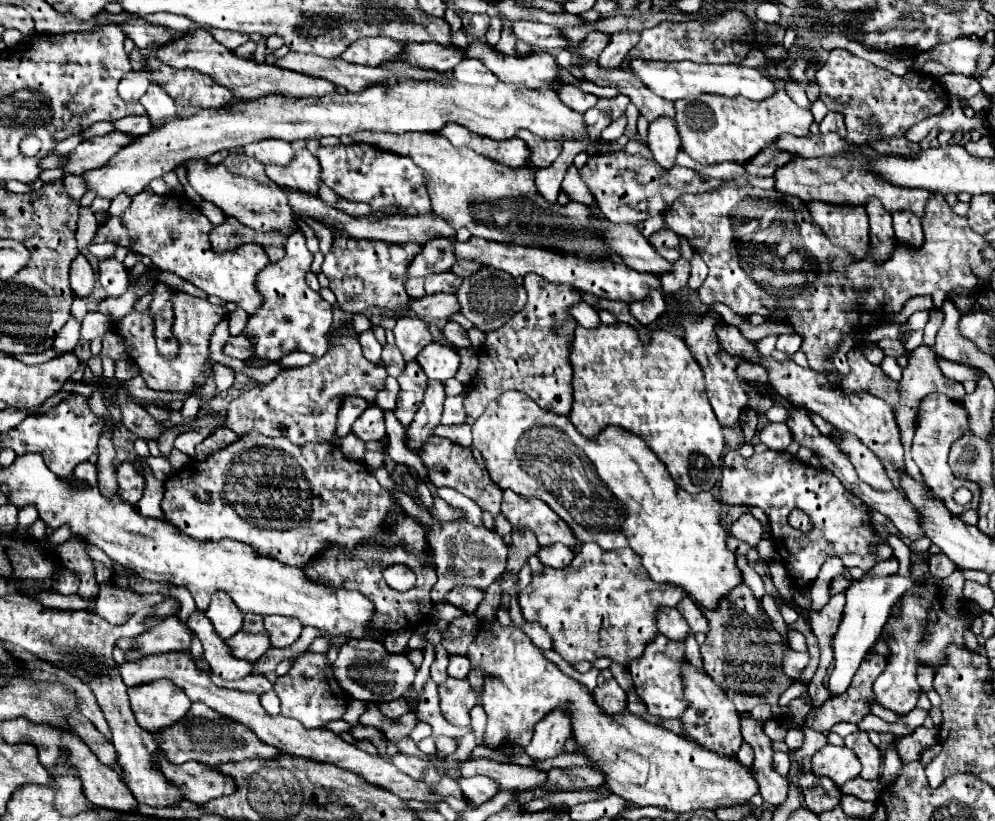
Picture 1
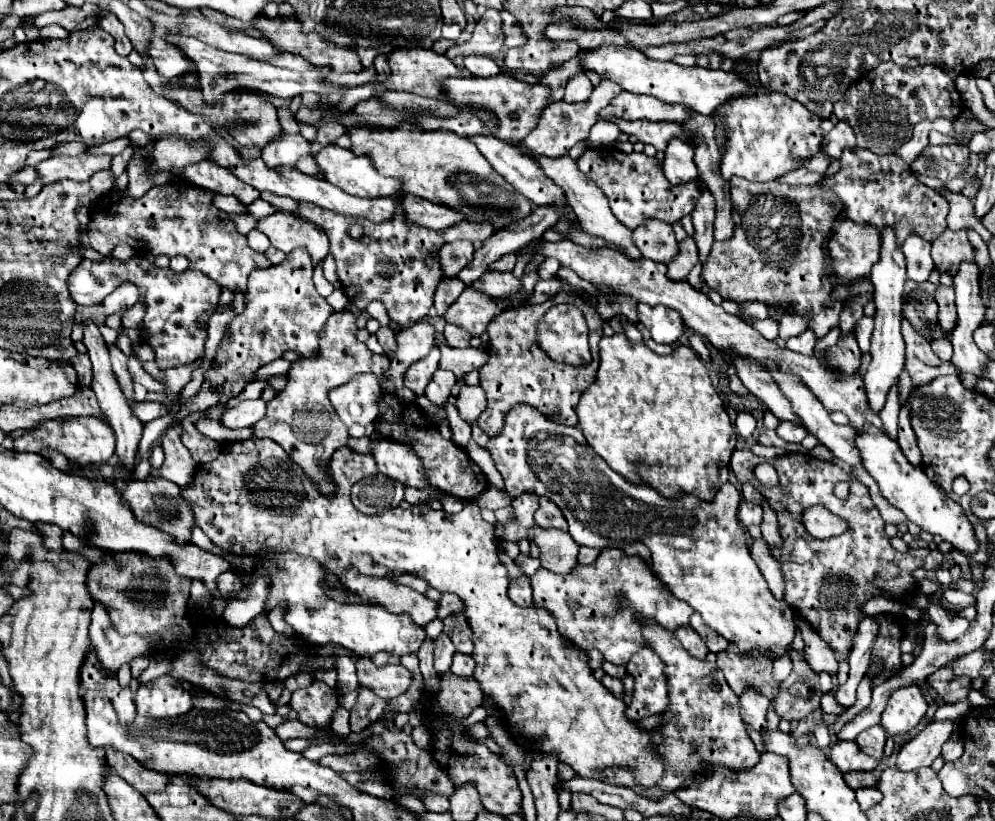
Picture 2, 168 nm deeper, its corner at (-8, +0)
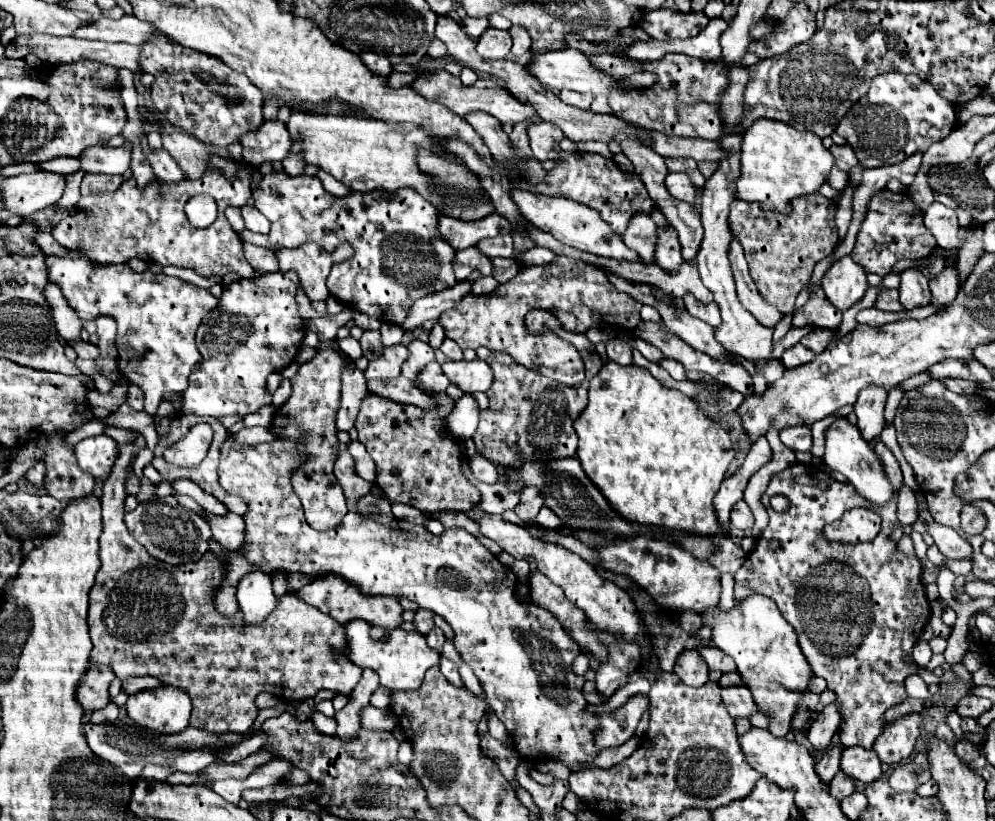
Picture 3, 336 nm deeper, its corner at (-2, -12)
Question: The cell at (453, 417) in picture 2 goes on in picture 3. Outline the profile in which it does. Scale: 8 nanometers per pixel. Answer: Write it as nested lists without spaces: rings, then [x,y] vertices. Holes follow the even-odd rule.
[[[402,375],[390,377],[390,379],[370,379],[366,381],[366,387],[368,391],[396,403],[414,403],[418,407],[428,407],[428,405],[434,407],[434,403],[430,403],[430,399],[426,399],[422,391],[418,391],[414,383]]]

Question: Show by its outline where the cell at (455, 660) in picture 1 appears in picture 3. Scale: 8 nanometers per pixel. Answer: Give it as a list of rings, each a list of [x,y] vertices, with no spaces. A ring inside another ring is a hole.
[[[442,657],[442,659],[440,659],[440,671],[442,671],[442,675],[444,675],[444,677],[454,685],[454,687],[464,687],[464,683],[462,683],[462,679],[460,679],[458,665],[456,665],[456,663],[452,663],[450,659]]]

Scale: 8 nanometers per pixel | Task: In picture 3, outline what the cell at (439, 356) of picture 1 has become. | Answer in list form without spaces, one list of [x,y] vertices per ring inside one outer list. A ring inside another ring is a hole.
[[[474,359],[474,361],[446,361],[442,365],[444,375],[456,383],[464,393],[476,393],[476,391],[488,391],[492,385],[492,369],[486,361]]]

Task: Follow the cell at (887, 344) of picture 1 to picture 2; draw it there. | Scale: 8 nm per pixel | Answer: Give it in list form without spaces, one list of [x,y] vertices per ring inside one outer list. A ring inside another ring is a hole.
[[[906,317],[902,319],[901,332],[906,341],[906,369],[910,371],[916,385],[930,383],[940,375],[958,373],[952,363],[944,363],[934,355],[934,351],[930,349],[930,341],[916,333],[916,329]]]

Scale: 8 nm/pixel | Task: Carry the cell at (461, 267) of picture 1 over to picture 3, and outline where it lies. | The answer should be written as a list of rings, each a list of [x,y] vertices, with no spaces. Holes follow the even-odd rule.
[[[498,257],[498,259],[492,259],[492,263],[494,263],[492,277],[494,277],[498,283],[510,281],[510,279],[520,271],[520,267],[518,267],[518,263],[516,263],[514,259],[502,259],[502,257]]]

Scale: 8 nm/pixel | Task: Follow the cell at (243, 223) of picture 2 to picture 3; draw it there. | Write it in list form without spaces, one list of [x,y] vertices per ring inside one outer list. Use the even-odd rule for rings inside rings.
[[[243,243],[243,252],[246,261],[252,265],[252,269],[256,269],[260,273],[278,271],[278,259],[276,259],[274,251],[262,249],[262,247],[254,247],[252,243]]]

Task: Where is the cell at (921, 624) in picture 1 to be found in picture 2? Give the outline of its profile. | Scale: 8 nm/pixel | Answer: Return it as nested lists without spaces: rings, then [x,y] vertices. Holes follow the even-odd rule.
[[[918,683],[898,687],[888,699],[880,725],[890,735],[904,735],[920,723],[920,719],[926,715],[926,711],[928,711],[928,703],[926,703]]]

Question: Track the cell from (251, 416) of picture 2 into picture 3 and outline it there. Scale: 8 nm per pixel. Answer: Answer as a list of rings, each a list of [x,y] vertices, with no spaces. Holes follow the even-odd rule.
[[[266,405],[256,413],[250,413],[244,417],[244,427],[254,427],[254,425],[262,425],[262,427],[270,427],[272,419],[274,419],[276,407],[274,405]]]

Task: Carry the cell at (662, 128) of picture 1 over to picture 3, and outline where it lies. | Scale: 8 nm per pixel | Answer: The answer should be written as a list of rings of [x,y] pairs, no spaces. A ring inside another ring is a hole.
[[[670,173],[666,177],[666,187],[670,191],[672,197],[676,199],[682,199],[690,205],[696,203],[696,197],[698,197],[698,187],[688,179],[686,173]]]

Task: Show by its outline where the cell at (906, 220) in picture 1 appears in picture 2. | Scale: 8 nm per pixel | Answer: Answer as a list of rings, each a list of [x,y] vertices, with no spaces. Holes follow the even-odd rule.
[[[914,233],[904,241],[902,251],[908,263],[908,279],[916,283],[928,281],[930,273],[934,271],[934,261],[930,257],[930,241]]]

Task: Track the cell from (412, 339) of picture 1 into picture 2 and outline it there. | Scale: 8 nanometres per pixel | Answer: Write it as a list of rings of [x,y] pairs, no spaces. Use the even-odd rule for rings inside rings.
[[[418,321],[410,327],[404,327],[398,333],[396,343],[398,343],[398,349],[396,349],[396,355],[392,357],[388,377],[394,381],[394,385],[398,389],[398,397],[408,401],[408,403],[414,403],[412,391],[402,387],[402,375],[412,363],[424,359],[432,351],[432,347],[434,347],[434,327],[428,321]]]

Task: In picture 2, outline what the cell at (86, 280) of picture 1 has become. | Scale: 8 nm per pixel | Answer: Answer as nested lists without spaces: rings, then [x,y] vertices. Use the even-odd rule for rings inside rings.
[[[132,257],[130,261],[118,259],[104,259],[104,261],[90,261],[82,259],[76,271],[68,279],[68,289],[72,299],[78,305],[96,305],[104,301],[106,295],[112,293],[122,281],[132,281],[140,287],[140,295],[146,301],[146,315],[144,315],[144,343],[152,345],[156,351],[156,363],[160,369],[172,369],[182,363],[190,363],[204,353],[206,331],[200,329],[200,321],[204,315],[216,307],[220,297],[220,287],[212,283],[212,279],[204,279],[200,271],[182,271],[174,273],[168,267],[156,267],[152,261],[144,257]]]

